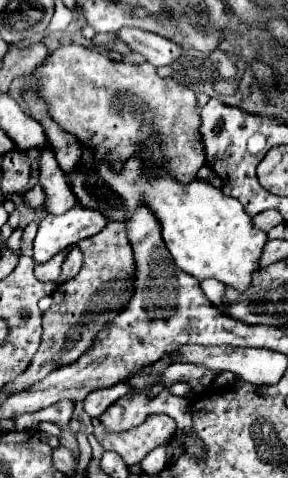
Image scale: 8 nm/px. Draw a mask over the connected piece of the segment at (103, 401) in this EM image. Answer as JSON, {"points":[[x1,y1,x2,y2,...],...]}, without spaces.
{"points":[[117,383,113,387,97,389,97,391,93,391,93,395,85,397,83,407,85,407,89,417,99,417,99,415,103,415,109,409,109,405,113,405,119,397,123,397,123,395,127,395,131,391,133,389,127,383]]}

